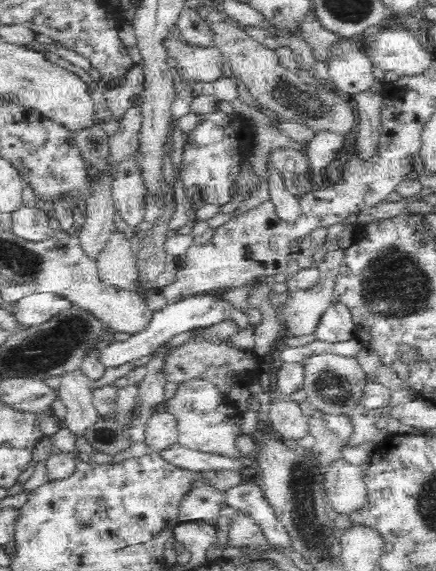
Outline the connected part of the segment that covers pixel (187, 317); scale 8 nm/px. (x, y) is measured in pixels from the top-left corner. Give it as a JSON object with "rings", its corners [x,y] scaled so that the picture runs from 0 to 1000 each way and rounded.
{"rings":[[[454,515],[422,524],[415,522],[415,525],[388,529],[372,543],[353,546],[351,567],[333,581],[323,581],[323,587],[300,588],[287,597],[255,595],[248,599],[227,613],[222,632],[241,644],[273,644],[289,634],[349,620],[362,608],[392,597],[408,585],[445,576],[468,576],[518,559],[532,559],[546,567],[550,578],[562,578],[564,583],[571,581],[573,562],[557,543],[544,541],[511,525],[500,525],[491,518]]]}

